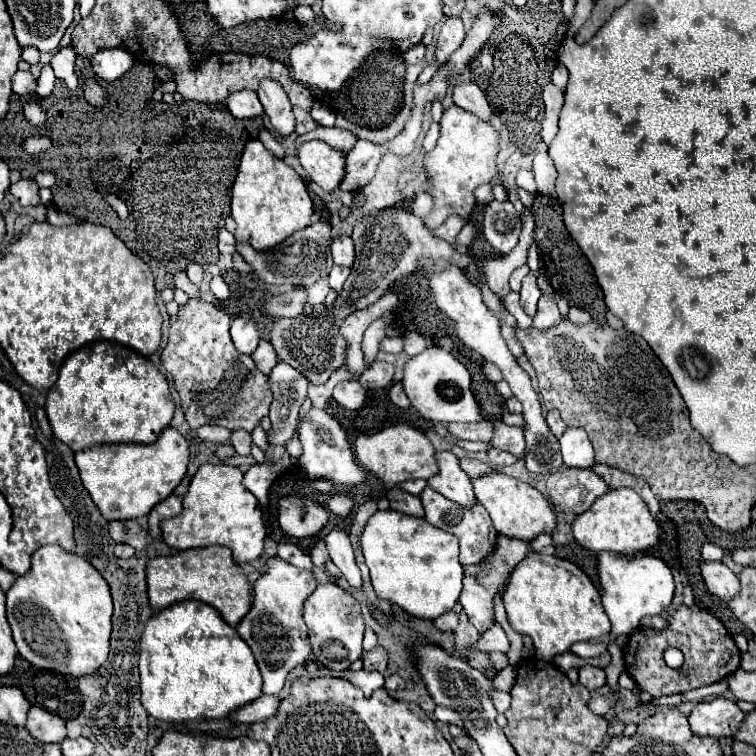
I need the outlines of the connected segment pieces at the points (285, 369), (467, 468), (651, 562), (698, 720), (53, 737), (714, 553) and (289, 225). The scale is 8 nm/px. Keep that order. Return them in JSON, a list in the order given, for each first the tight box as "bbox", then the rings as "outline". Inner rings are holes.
[{"bbox":[269,361,309,441],"outline":[[[279,361],[269,375],[269,385],[273,393],[273,403],[269,411],[273,431],[269,437],[287,437],[289,441],[297,425],[297,413],[307,397],[309,381],[295,367]]]},{"bbox":[461,459,497,477],"outline":[[[461,459],[461,467],[469,477],[485,477],[485,475],[497,473],[491,465],[487,465],[483,461],[477,461],[477,459]]]},{"bbox":[599,555,675,691],"outline":[[[599,555],[599,581],[601,581],[601,601],[609,615],[612,629],[609,635],[608,652],[611,655],[611,663],[606,667],[607,684],[612,691],[619,690],[618,678],[624,671],[624,657],[621,649],[615,644],[615,639],[621,633],[631,633],[639,627],[639,621],[647,615],[663,615],[675,595],[675,581],[671,569],[653,555],[641,555],[639,559],[619,559],[619,555]]]},{"bbox":[689,697,745,737],"outline":[[[717,697],[709,703],[699,703],[691,715],[689,725],[693,735],[699,737],[733,737],[741,727],[745,713],[725,697]]]},{"bbox":[25,707,67,743],"outline":[[[31,707],[25,729],[41,743],[61,743],[67,737],[65,721],[41,707]]]},{"bbox":[701,543,724,561],"outline":[[[705,543],[701,549],[703,561],[721,561],[724,556],[724,550],[713,543]]]},{"bbox":[231,139,313,251],"outline":[[[253,139],[245,145],[237,167],[237,177],[231,189],[231,217],[237,223],[237,243],[251,243],[255,251],[267,251],[283,243],[295,231],[305,229],[313,215],[313,203],[301,177],[273,153]]]}]

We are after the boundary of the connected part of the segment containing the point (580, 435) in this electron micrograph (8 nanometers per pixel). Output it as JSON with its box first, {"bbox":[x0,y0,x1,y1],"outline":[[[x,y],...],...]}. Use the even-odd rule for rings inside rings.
{"bbox":[559,429,593,469],"outline":[[[567,429],[559,439],[563,463],[571,469],[591,469],[593,467],[593,447],[583,429]]]}

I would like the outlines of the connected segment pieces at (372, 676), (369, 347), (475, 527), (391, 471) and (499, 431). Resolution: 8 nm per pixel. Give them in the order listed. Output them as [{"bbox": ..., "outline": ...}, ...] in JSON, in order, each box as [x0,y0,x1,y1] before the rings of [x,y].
[{"bbox":[338,669,385,698],"outline":[[[347,669],[340,671],[338,676],[360,687],[367,698],[369,698],[375,690],[384,687],[385,684],[385,677],[376,671],[367,672],[364,669],[359,671]]]},{"bbox":[363,317,387,365],"outline":[[[379,317],[377,321],[373,321],[365,335],[363,335],[363,353],[367,357],[367,365],[371,365],[375,361],[375,355],[379,351],[379,343],[381,339],[385,337],[385,331],[387,331],[387,321],[383,317]]]},{"bbox":[419,487,497,567],"outline":[[[425,487],[423,493],[419,495],[419,499],[421,499],[423,509],[425,509],[425,519],[435,527],[439,527],[439,529],[443,529],[447,533],[453,533],[459,539],[459,545],[461,545],[459,561],[461,561],[463,567],[483,561],[495,549],[497,531],[495,531],[495,527],[493,527],[493,523],[491,523],[491,519],[487,515],[487,511],[479,503],[473,507],[473,511],[467,511],[465,507],[459,507],[455,501],[445,499],[437,491],[433,491],[431,487]]]},{"bbox":[355,423,439,489],"outline":[[[407,423],[385,427],[373,435],[359,435],[355,441],[355,455],[365,469],[373,471],[385,483],[387,489],[411,479],[431,479],[439,471],[435,461],[435,447],[431,441],[425,433],[409,427]]]},{"bbox":[491,419,526,458],"outline":[[[496,419],[495,423],[493,420],[493,428],[495,429],[495,439],[491,441],[493,447],[497,449],[503,449],[522,458],[525,455],[526,443],[523,436],[523,430],[521,427],[509,426],[505,424],[502,420]]]}]

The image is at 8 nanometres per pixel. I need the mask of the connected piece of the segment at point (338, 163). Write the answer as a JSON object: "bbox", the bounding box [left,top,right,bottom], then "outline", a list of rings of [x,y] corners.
{"bbox":[299,141,345,191],"outline":[[[307,141],[299,147],[299,163],[311,181],[325,191],[335,191],[345,175],[345,155],[325,141]]]}

